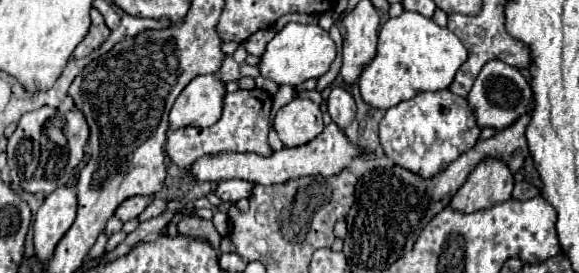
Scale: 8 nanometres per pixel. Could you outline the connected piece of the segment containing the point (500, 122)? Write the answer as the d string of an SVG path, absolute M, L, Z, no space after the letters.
M497 59L495 61L489 61L481 69L481 73L477 75L477 79L473 83L473 89L467 95L469 107L471 107L471 111L473 111L479 127L481 129L491 127L491 129L497 129L497 131L507 129L521 115L525 115L529 111L531 99L533 99L531 85L521 75L521 71L517 67L511 67L511 65L507 65L503 61L497 61Z

